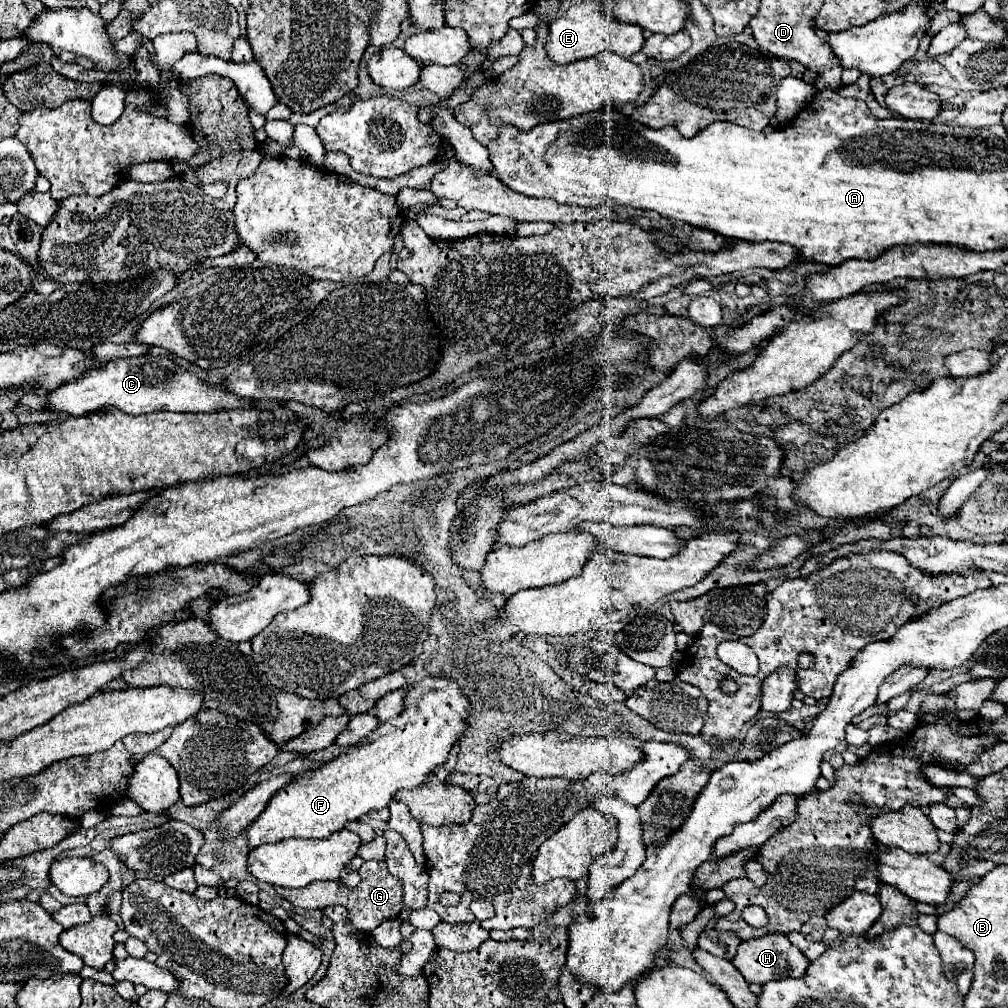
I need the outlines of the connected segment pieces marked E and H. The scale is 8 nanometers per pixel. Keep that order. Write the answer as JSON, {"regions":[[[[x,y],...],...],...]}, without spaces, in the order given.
{"regions":[[[[580,2],[568,8],[568,12],[552,22],[548,22],[548,40],[546,40],[546,52],[548,58],[556,64],[570,64],[576,60],[598,56],[606,50],[620,54],[624,58],[632,58],[644,44],[642,28],[636,28],[632,24],[620,24],[618,20],[610,18],[604,12],[604,6],[600,2]]],[[[768,934],[756,940],[744,940],[744,944],[740,944],[738,954],[732,958],[732,964],[740,970],[748,984],[764,986],[770,980],[804,976],[810,960],[794,944],[790,944],[790,940],[784,934]]]]}

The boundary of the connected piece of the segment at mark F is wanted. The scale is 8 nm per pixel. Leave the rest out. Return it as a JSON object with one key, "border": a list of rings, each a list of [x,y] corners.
{"border":[[[428,676],[420,684],[408,686],[404,694],[404,710],[398,718],[380,724],[370,736],[362,738],[356,746],[348,748],[348,752],[338,754],[330,762],[324,762],[320,768],[306,770],[296,774],[284,788],[280,788],[266,804],[264,812],[244,830],[244,838],[248,842],[248,850],[268,842],[280,842],[286,838],[314,838],[324,840],[330,834],[344,828],[346,822],[354,822],[360,816],[386,808],[390,798],[402,788],[422,786],[428,776],[448,760],[450,748],[454,742],[466,732],[470,716],[470,704],[460,684],[446,676]]]}

